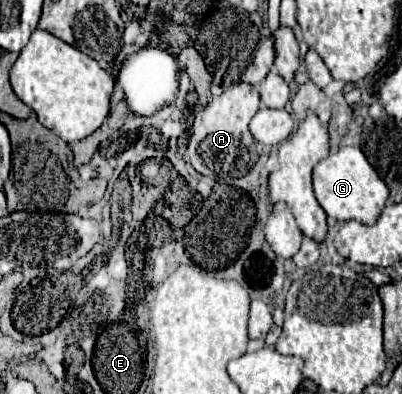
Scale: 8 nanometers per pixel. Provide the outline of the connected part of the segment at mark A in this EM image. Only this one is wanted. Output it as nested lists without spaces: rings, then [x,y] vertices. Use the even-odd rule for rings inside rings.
[[[238,83],[220,97],[214,97],[212,103],[202,107],[194,117],[192,135],[186,149],[186,159],[190,161],[190,165],[198,173],[216,179],[244,177],[258,161],[256,141],[248,131],[248,123],[258,109],[260,109],[258,91],[248,83]]]

